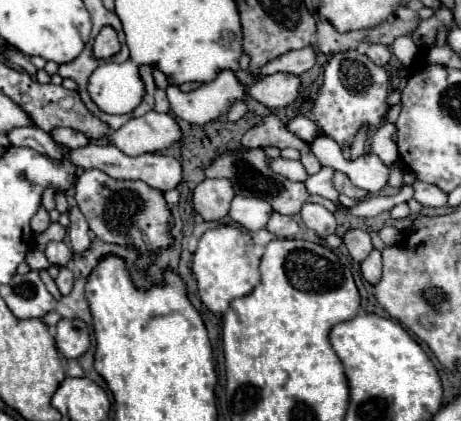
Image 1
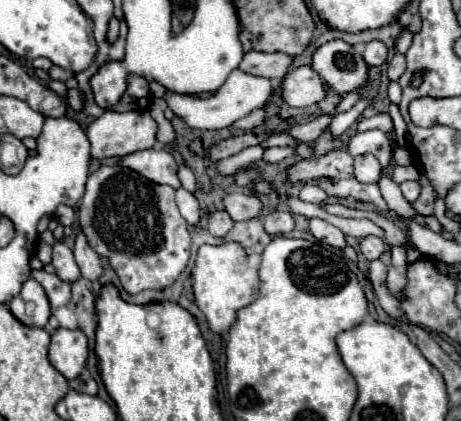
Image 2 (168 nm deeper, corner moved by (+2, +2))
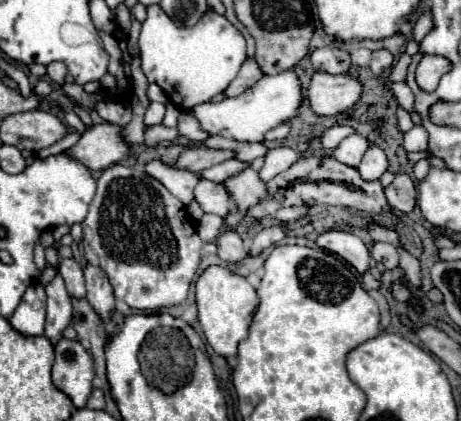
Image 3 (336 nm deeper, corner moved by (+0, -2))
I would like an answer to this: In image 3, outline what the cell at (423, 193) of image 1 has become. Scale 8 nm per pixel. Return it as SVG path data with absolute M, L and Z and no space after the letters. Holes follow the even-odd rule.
M396 174L394 182L386 188L390 206L398 212L410 212L416 206L416 184L408 174Z

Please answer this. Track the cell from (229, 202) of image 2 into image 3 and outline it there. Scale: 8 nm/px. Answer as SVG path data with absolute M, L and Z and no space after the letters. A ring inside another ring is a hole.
M200 180L194 190L194 200L200 204L204 212L218 214L222 218L228 214L228 192L224 190L222 184Z

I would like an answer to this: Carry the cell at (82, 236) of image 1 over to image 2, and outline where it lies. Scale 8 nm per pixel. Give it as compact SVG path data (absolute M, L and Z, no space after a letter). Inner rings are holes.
M82 232L76 236L76 244L74 244L74 256L76 256L76 262L78 262L78 268L82 272L82 278L90 280L90 282L96 282L104 268L100 264L100 258L98 254L86 244L86 238L82 236Z

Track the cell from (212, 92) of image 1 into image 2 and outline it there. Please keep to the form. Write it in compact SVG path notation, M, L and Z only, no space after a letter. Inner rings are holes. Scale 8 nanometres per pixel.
M234 70L228 80L224 82L224 86L212 94L212 96L182 96L182 94L172 94L166 92L166 102L172 108L172 112L182 118L190 128L198 128L198 130L220 130L220 128L228 128L232 126L236 120L248 116L252 110L264 108L266 102L272 96L272 84L268 78L262 76L252 76L246 74L242 70Z

